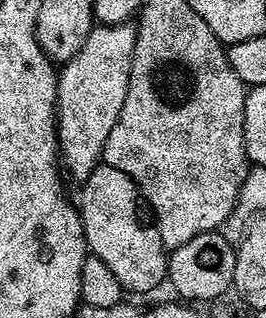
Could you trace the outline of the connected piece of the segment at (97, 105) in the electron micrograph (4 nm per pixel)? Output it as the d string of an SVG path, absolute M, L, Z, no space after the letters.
M131 22L92 27L84 46L72 60L62 65L58 73L55 110L59 154L66 175L68 172L76 182L87 180L95 165L100 163L109 130L113 130L121 106L125 106L135 49L135 29L136 25Z

